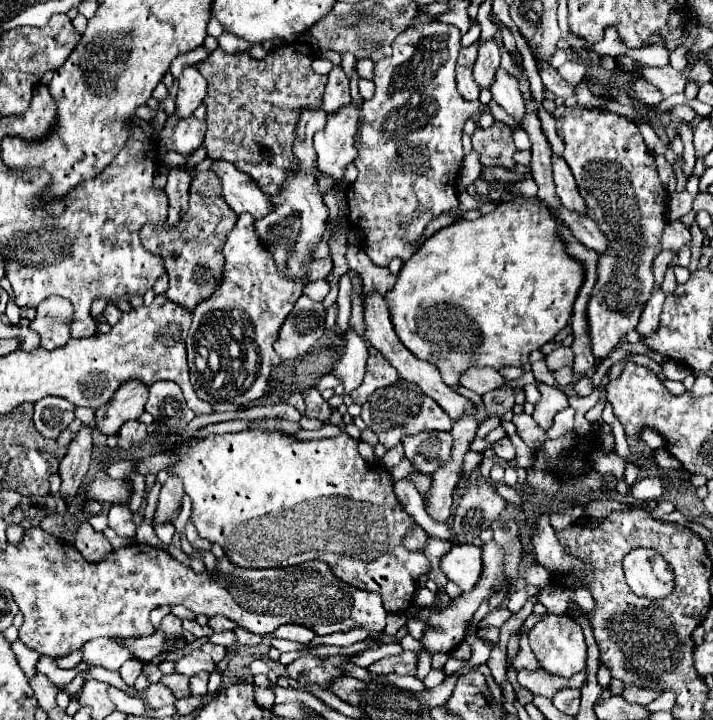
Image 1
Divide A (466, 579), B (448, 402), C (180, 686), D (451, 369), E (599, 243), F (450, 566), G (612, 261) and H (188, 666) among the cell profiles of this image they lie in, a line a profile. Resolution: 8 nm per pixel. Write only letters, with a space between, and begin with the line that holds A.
A F
B
C
D
E
G
H

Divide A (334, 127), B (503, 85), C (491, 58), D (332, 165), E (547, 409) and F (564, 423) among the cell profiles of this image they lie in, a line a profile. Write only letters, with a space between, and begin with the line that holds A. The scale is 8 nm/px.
A D
B
C
E
F

